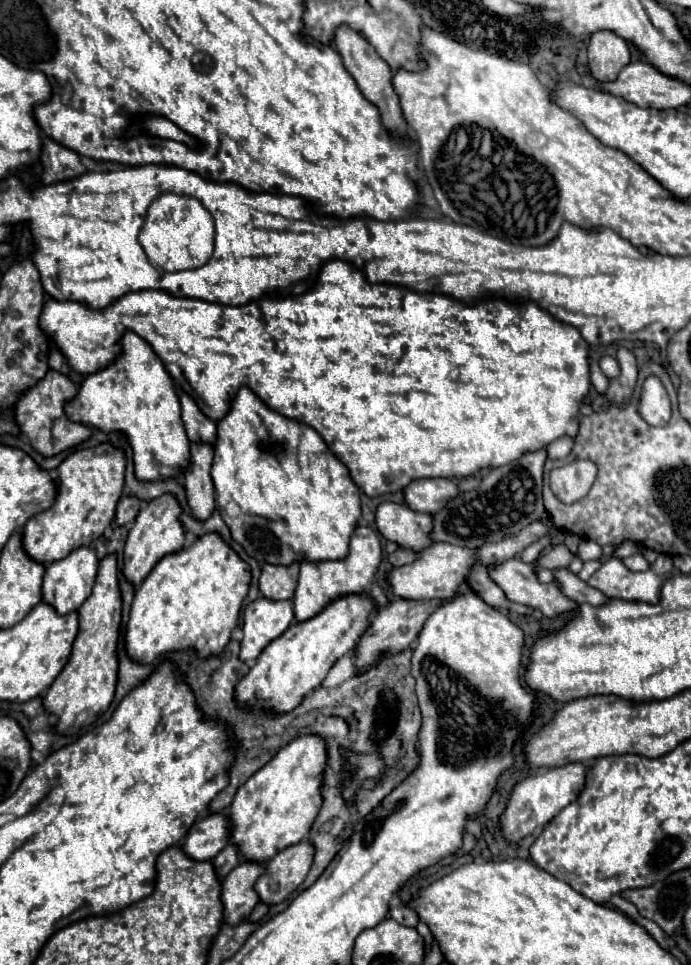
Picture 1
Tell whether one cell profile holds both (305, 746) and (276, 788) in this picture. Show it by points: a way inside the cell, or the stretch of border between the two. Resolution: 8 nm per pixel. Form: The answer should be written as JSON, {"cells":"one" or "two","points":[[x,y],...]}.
{"cells":"one","points":[[285,766]]}

